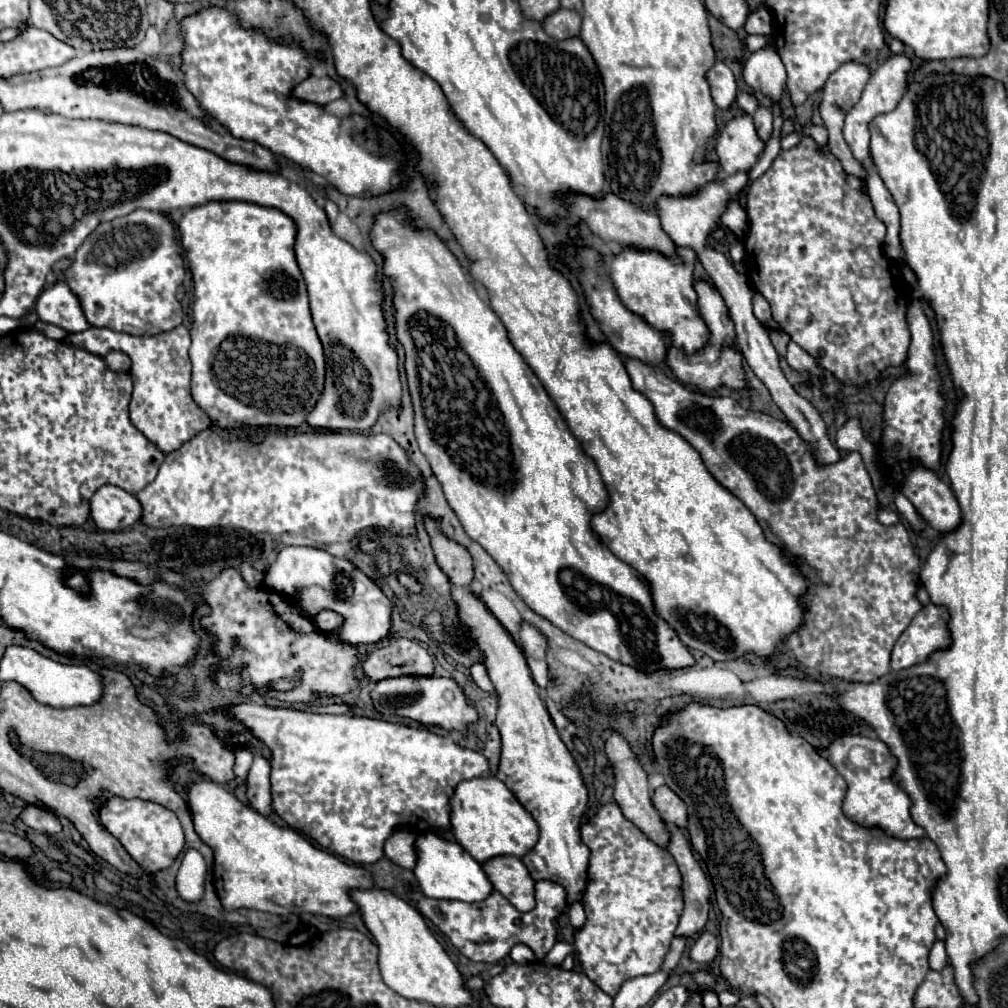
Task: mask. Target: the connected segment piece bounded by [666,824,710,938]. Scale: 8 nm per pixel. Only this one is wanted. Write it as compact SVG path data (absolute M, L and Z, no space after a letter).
M666 824L666 832L670 834L668 840L668 852L676 858L676 864L682 872L684 878L684 912L680 916L680 924L676 928L676 936L690 938L698 934L706 920L708 920L708 910L710 910L710 884L696 862L690 844L682 830L678 826Z

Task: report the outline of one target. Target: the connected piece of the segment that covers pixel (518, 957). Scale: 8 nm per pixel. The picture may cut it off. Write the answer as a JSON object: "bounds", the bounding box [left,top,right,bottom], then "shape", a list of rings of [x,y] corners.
{"bounds":[510,946,536,964],"shape":[[[520,946],[518,950],[510,952],[510,960],[518,962],[518,964],[524,964],[524,962],[534,962],[536,956],[534,956],[534,952],[528,946]]]}

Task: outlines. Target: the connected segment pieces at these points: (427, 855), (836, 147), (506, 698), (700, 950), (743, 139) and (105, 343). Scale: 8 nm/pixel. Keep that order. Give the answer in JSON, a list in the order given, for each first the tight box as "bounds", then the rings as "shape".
[{"bounds":[414,834,494,902],"shape":[[[422,834],[416,840],[416,852],[418,864],[414,868],[414,874],[424,896],[438,900],[482,902],[494,892],[494,886],[488,880],[482,864],[476,862],[460,844],[444,840],[438,834]]]},{"bounds":[820,62,870,178],"shape":[[[846,62],[846,64],[842,64],[836,72],[830,74],[830,78],[828,78],[828,82],[826,82],[824,90],[822,90],[822,92],[824,92],[824,100],[822,100],[822,104],[820,104],[820,114],[822,114],[824,126],[826,126],[828,134],[830,134],[828,146],[830,146],[832,154],[842,162],[842,166],[846,168],[846,172],[850,172],[850,174],[854,174],[854,176],[860,176],[860,178],[866,178],[866,174],[864,174],[864,168],[860,166],[860,162],[856,162],[856,158],[852,156],[852,150],[848,148],[848,144],[846,144],[846,140],[844,140],[844,136],[842,136],[842,124],[844,124],[846,112],[860,100],[862,90],[864,90],[864,86],[866,86],[868,80],[870,80],[870,68],[868,68],[866,64]]]},{"bounds":[424,518,590,904],"shape":[[[426,518],[424,524],[432,538],[436,560],[444,574],[450,578],[452,598],[456,598],[456,604],[460,606],[460,620],[472,630],[472,636],[484,652],[488,676],[498,692],[500,708],[496,724],[502,736],[502,758],[496,778],[508,786],[508,790],[522,802],[524,808],[528,808],[540,828],[536,846],[522,858],[522,862],[536,882],[556,882],[566,890],[568,904],[580,902],[588,882],[590,858],[590,850],[580,838],[580,820],[588,804],[588,788],[582,780],[582,772],[574,756],[560,740],[546,706],[538,698],[524,652],[470,590],[472,562],[468,562],[468,554],[464,554],[460,546],[452,546],[448,538],[440,538],[440,534],[436,534],[436,522],[432,522],[432,518]]]},{"bounds":[690,932,718,964],"shape":[[[702,932],[690,950],[690,958],[700,964],[710,964],[718,954],[718,940],[710,932]]]},{"bounds":[716,116,766,174],"shape":[[[736,116],[720,130],[720,136],[716,138],[716,156],[720,168],[726,174],[750,170],[764,152],[764,146],[766,144],[756,134],[752,116]]]},{"bounds":[66,326,212,454],"shape":[[[176,326],[170,332],[160,332],[156,336],[132,336],[126,332],[114,332],[108,328],[90,328],[66,338],[68,344],[80,346],[92,354],[122,350],[130,356],[132,368],[130,376],[134,382],[130,420],[132,424],[164,454],[178,450],[184,442],[194,438],[198,432],[212,426],[208,414],[194,402],[190,394],[190,336],[186,326]]]}]

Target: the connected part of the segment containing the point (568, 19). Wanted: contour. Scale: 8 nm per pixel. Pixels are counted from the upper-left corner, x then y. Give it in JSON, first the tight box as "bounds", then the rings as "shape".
{"bounds":[542,8,582,40],"shape":[[[558,8],[550,16],[546,16],[544,22],[542,22],[544,32],[548,36],[560,38],[560,40],[578,36],[580,34],[580,24],[582,24],[582,18],[578,16],[578,12],[566,10],[566,8]]]}

